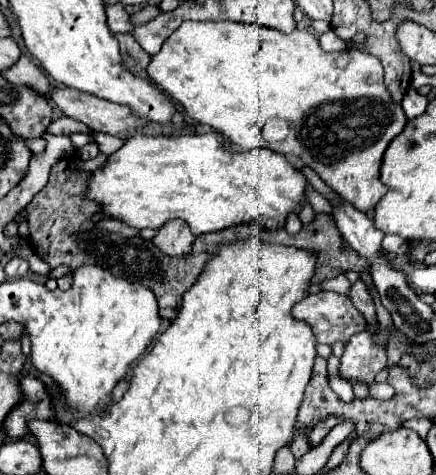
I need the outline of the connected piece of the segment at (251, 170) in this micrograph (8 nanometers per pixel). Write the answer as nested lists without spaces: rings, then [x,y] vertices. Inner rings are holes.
[[[216,131],[206,135],[176,135],[176,137],[148,137],[134,135],[96,169],[88,179],[86,199],[100,207],[100,213],[122,221],[134,229],[156,229],[168,219],[184,219],[194,235],[220,231],[236,223],[248,223],[256,219],[260,225],[280,227],[286,221],[286,213],[298,213],[298,201],[304,197],[306,177],[284,155],[270,149],[228,151],[226,139]]]

